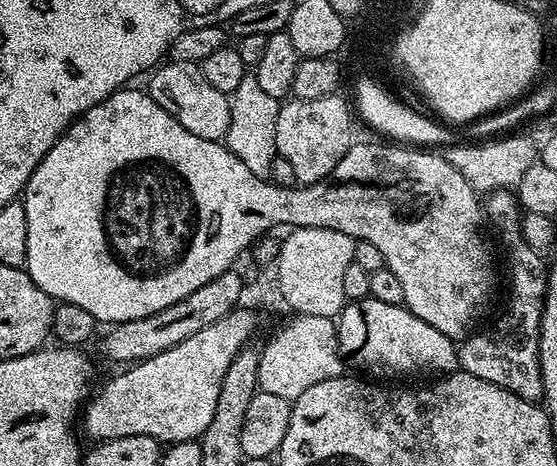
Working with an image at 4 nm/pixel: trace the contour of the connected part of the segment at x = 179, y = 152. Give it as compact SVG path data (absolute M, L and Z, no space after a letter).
M126 86L118 91L112 92L105 100L100 100L95 106L91 106L86 110L84 116L77 117L72 124L66 128L65 132L58 138L57 141L51 146L51 150L47 150L47 154L41 161L37 163L37 168L31 174L31 178L25 183L25 191L23 193L23 203L25 205L25 213L27 214L27 258L25 259L25 268L29 273L29 277L37 283L45 291L45 293L53 297L54 301L60 302L66 300L67 302L75 302L75 306L83 306L83 310L91 310L91 314L99 322L106 320L106 325L112 326L119 323L125 323L131 319L145 318L149 314L155 314L156 311L163 310L164 307L171 306L172 303L179 302L181 298L186 298L187 294L191 294L192 291L197 290L203 286L204 283L211 282L212 279L218 278L224 271L232 269L237 263L236 260L241 255L246 255L247 249L254 241L257 241L261 237L265 236L270 230L273 230L276 224L289 224L290 229L301 227L329 227L331 230L342 231L343 234L347 234L356 238L357 240L370 240L378 250L383 254L385 259L385 267L390 268L396 276L399 277L399 282L403 286L403 298L405 299L404 306L387 306L387 302L379 302L372 298L366 298L364 300L354 300L346 303L339 316L336 317L337 334L338 334L338 350L342 357L347 361L350 369L356 370L361 374L368 374L373 378L381 378L377 376L425 376L421 378L433 378L438 374L448 374L450 372L458 371L459 365L457 362L457 349L456 343L452 344L449 340L454 342L460 342L470 335L473 323L477 320L477 315L484 310L489 304L489 295L493 292L493 252L489 249L489 244L485 241L485 232L481 227L486 227L487 217L483 211L483 200L480 195L473 189L467 182L467 178L463 178L463 174L459 174L459 170L455 170L455 166L451 166L451 162L444 155L436 156L438 154L433 150L422 150L417 146L402 146L397 142L383 142L385 144L360 144L360 142L354 142L349 145L349 152L343 154L343 158L339 158L339 162L335 166L335 170L331 170L331 174L324 180L317 180L313 184L306 184L304 186L294 186L292 188L284 188L278 184L274 184L270 179L262 180L262 177L256 176L247 170L247 166L243 166L243 162L239 162L239 158L235 158L235 154L231 154L231 150L226 148L224 143L208 140L207 138L199 138L195 134L191 134L191 130L183 130L183 126L179 126L179 122L175 122L175 118L171 118L171 114L167 114L167 110L163 110L163 106L159 106L159 102L155 102L149 96L148 91L142 90L141 92L134 86Z

